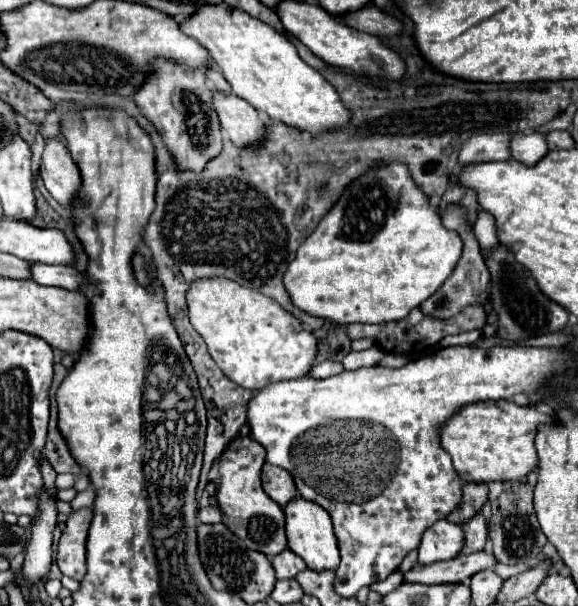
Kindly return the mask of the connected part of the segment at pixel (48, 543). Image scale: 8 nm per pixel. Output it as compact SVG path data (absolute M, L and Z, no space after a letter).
M46 490L42 492L40 500L40 516L32 522L32 540L26 550L26 562L24 562L24 578L30 580L30 584L36 584L44 580L44 576L50 572L52 566L52 532L56 528L56 508L54 500L48 498Z

